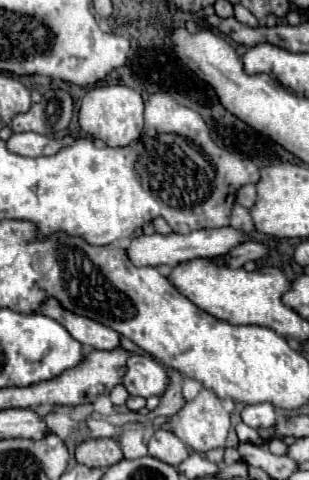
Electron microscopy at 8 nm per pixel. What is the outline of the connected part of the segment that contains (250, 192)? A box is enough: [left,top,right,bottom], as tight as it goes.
[236,185,256,209]

